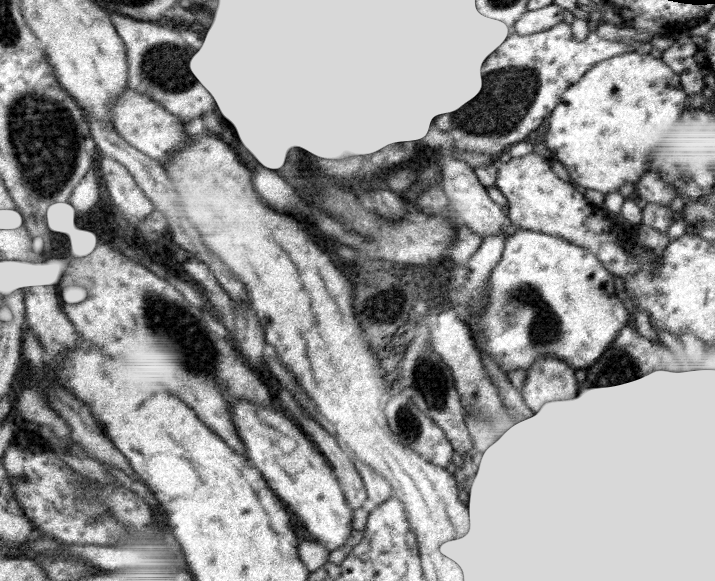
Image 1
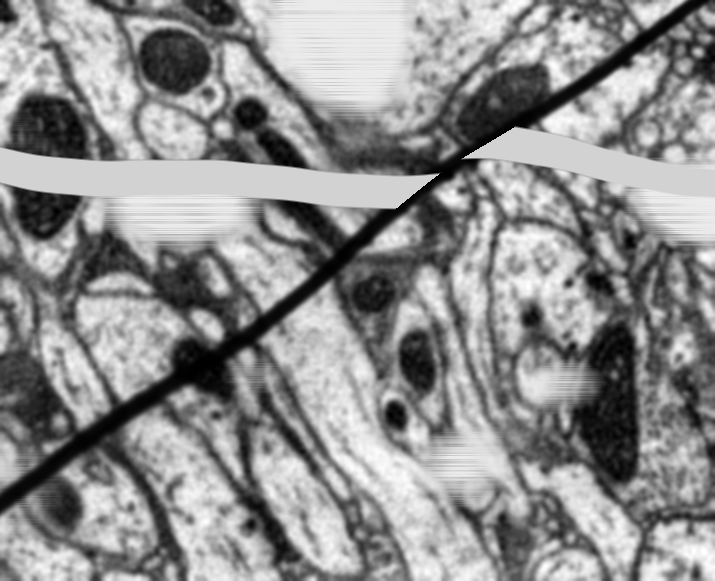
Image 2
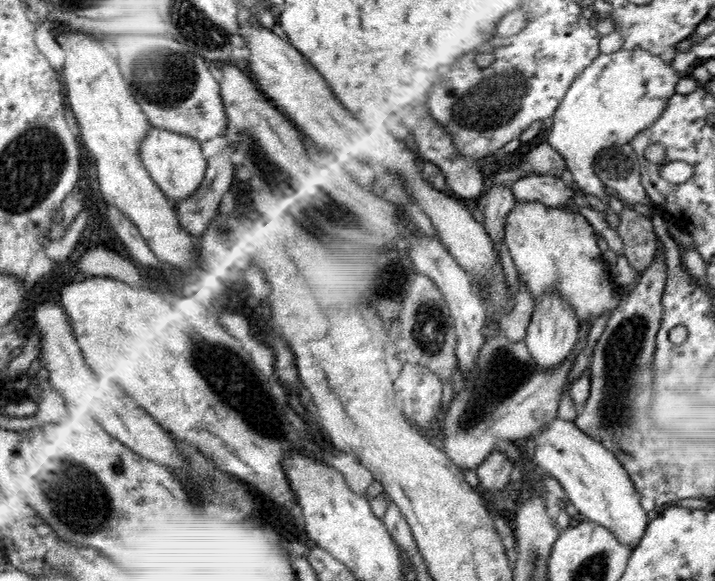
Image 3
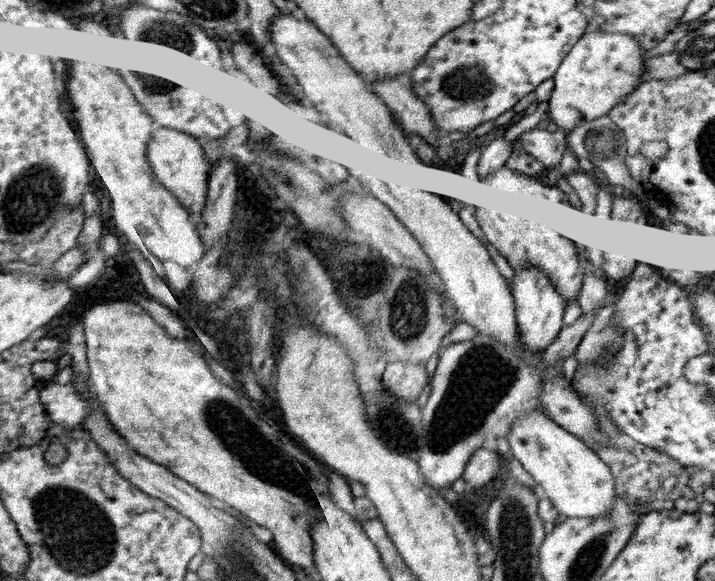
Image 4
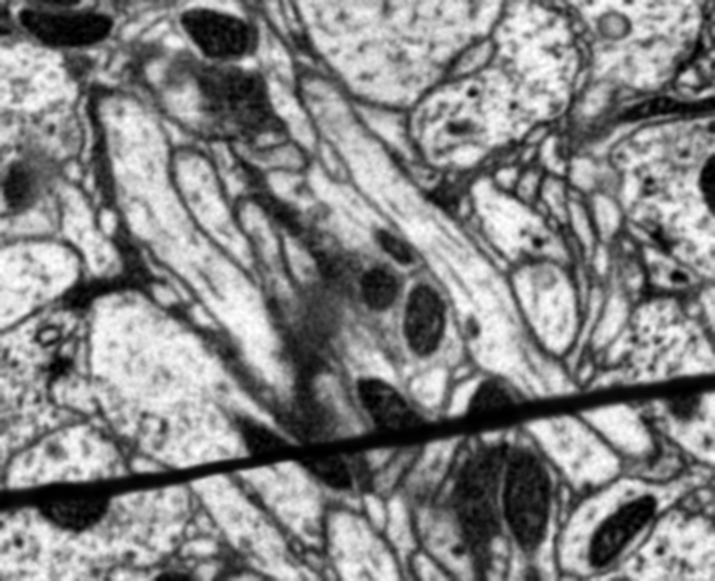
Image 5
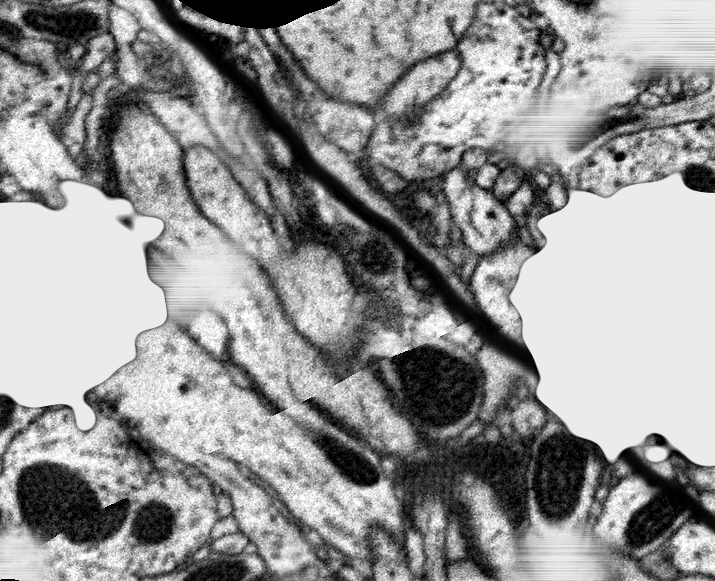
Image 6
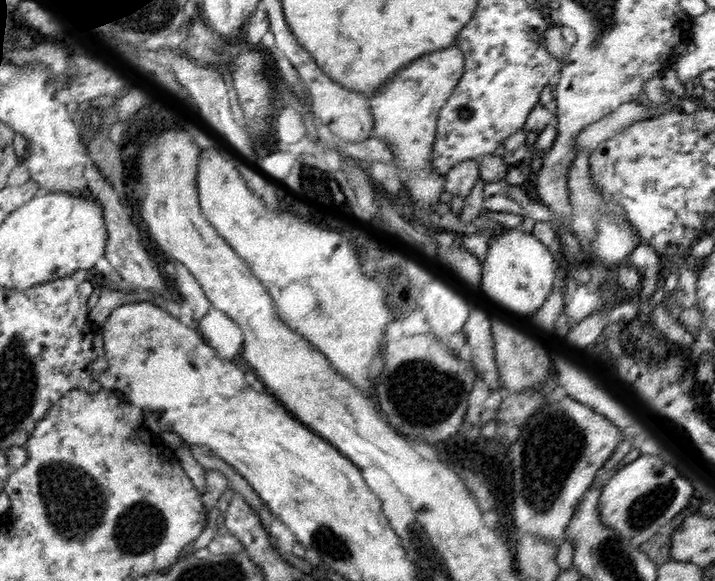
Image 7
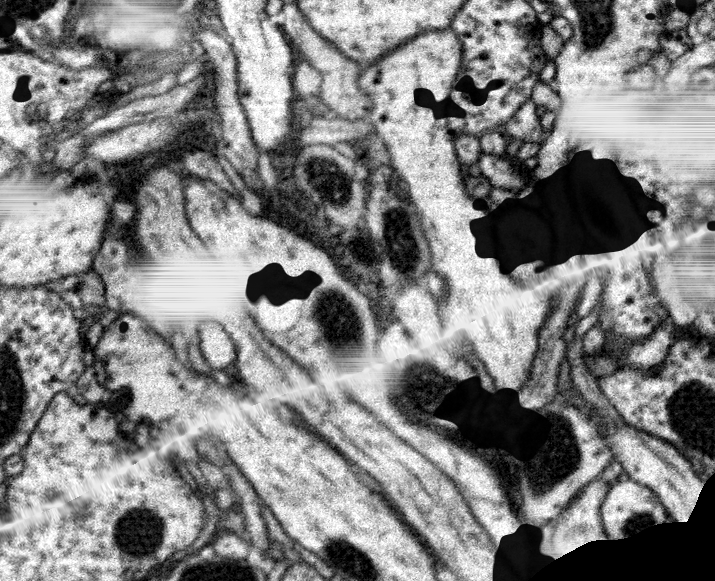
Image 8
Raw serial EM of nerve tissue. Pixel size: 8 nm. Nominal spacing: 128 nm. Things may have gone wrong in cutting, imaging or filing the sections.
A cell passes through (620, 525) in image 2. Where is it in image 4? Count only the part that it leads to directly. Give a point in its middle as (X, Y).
(578, 482)

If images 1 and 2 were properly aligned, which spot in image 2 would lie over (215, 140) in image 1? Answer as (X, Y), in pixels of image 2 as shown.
(221, 133)

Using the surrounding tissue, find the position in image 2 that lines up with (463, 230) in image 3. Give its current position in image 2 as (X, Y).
(445, 235)

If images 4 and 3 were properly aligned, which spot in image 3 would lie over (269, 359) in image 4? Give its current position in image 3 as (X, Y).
(291, 337)

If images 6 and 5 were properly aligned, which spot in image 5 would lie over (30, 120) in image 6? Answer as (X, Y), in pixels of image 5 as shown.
(34, 127)

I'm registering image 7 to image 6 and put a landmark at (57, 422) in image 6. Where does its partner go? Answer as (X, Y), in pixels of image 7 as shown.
(71, 411)

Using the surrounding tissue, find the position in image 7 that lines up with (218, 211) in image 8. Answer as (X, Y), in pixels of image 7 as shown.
(231, 200)

